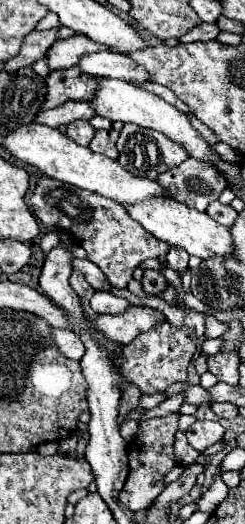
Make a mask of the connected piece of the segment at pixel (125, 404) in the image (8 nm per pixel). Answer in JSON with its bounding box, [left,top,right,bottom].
[119,383,141,423]

